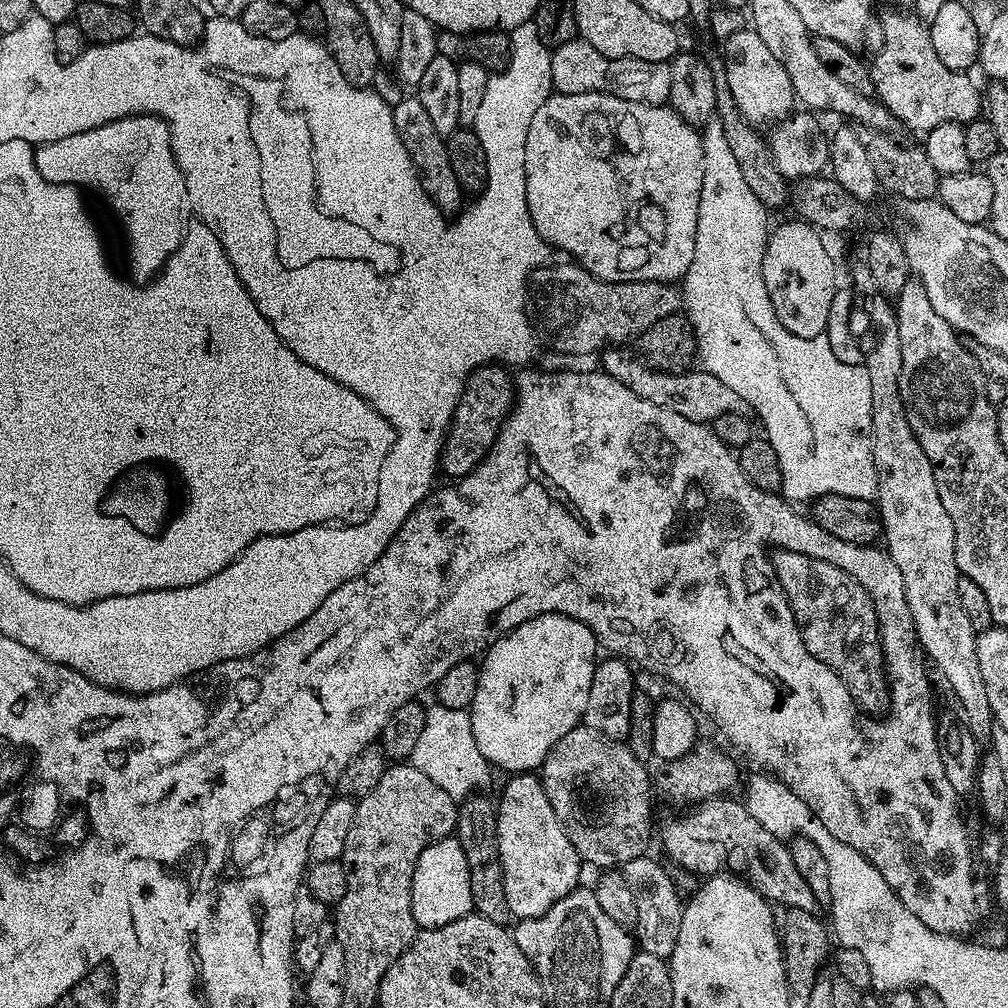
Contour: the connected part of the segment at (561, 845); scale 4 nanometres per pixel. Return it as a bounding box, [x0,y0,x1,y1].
[496,774,581,921]

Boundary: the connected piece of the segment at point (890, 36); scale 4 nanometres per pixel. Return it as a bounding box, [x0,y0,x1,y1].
[870,12,982,134]

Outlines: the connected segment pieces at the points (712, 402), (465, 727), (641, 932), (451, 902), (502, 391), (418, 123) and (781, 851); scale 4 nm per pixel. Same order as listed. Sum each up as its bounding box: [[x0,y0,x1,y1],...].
[[602,346,745,425],[409,704,492,802],[622,854,684,960],[412,835,472,930],[438,366,514,478],[392,94,462,213],[658,798,813,911]]

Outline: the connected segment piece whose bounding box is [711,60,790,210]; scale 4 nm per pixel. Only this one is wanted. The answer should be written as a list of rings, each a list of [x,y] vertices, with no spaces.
[[[716,60],[711,65],[714,74],[716,118],[722,122],[723,134],[726,137],[726,142],[729,143],[730,150],[733,151],[734,158],[738,161],[738,166],[742,166],[742,176],[749,183],[754,196],[766,208],[772,210],[775,209],[774,206],[786,204],[790,198],[789,181],[774,166],[771,149],[767,141],[765,139],[763,141],[761,138],[763,135],[751,124],[748,124],[744,115],[738,110],[737,102],[734,101],[734,96],[730,92],[730,86],[726,79],[723,61]]]

